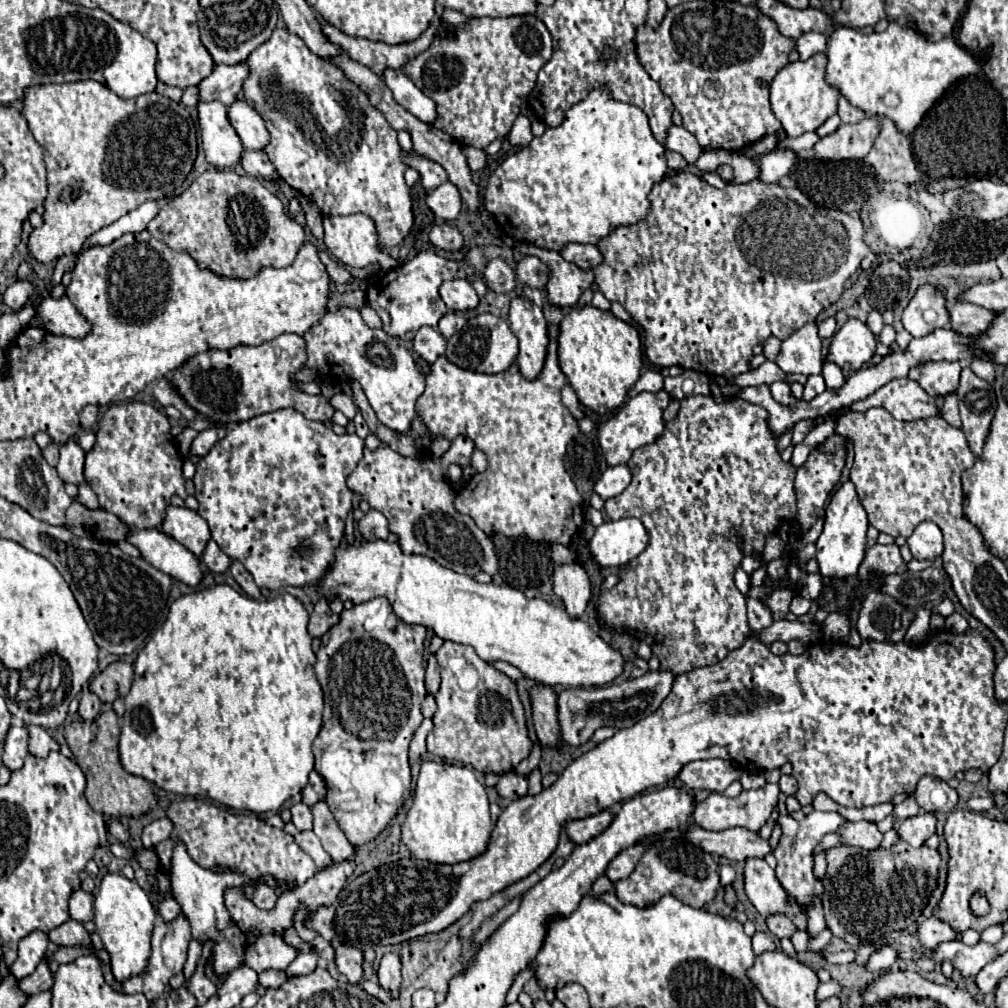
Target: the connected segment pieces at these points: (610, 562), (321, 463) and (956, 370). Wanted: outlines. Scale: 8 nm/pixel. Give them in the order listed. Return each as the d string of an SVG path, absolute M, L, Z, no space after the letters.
M638 518L606 520L590 540L590 552L598 566L622 566L648 546L648 532Z
M286 408L286 410L274 410L268 414L260 414L252 420L246 420L244 424L236 424L226 436L224 440L220 440L210 452L208 456L200 458L200 462L196 464L196 474L194 474L194 486L196 486L196 500L198 500L198 514L208 522L208 528L212 532L214 542L220 546L222 552L226 552L232 560L238 560L244 564L244 568L254 576L256 584L260 588L268 588L272 592L284 588L284 586L310 586L316 584L316 580L320 580L320 576L324 576L324 568L328 568L328 564L332 564L332 556L336 552L336 548L342 542L344 536L344 522L348 512L352 510L352 490L346 486L346 478L350 476L350 472L356 468L358 460L362 458L362 450L364 450L364 440L358 438L356 434L334 434L330 428L326 428L322 422L316 420L308 420L304 418L304 414L296 412L294 408Z
M928 360L928 364L916 364L908 372L910 380L916 380L930 396L946 396L958 388L962 362L954 360Z

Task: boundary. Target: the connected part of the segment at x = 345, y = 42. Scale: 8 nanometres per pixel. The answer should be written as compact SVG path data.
M320 20L320 30L324 32L326 40L332 40L332 44L336 44L350 60L356 60L358 64L364 64L366 68L370 68L372 72L376 72L376 76L382 78L386 68L394 68L400 70L408 60L416 58L420 52L424 52L430 42L432 36L438 36L438 20L414 42L406 42L406 44L398 44L398 46L390 46L384 42L372 42L366 38L354 38L348 36L344 32L340 32L336 26L328 24L326 20Z

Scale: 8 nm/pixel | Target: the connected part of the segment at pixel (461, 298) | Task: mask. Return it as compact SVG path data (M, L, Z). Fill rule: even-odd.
M448 280L440 286L440 296L450 310L472 310L478 306L478 294L468 280Z

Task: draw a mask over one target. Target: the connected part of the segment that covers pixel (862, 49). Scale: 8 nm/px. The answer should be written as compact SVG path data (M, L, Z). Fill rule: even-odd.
M894 20L888 24L884 32L872 32L872 34L862 34L856 28L846 26L836 28L828 40L826 58L828 58L826 64L828 82L838 86L840 94L848 98L852 106L864 110L866 114L880 114L892 118L898 124L898 128L906 134L910 134L920 124L926 110L944 94L944 90L948 90L952 82L956 82L962 76L978 74L982 70L982 62L972 52L962 48L954 36L946 36L940 42L930 42L910 26L900 28L900 24Z

